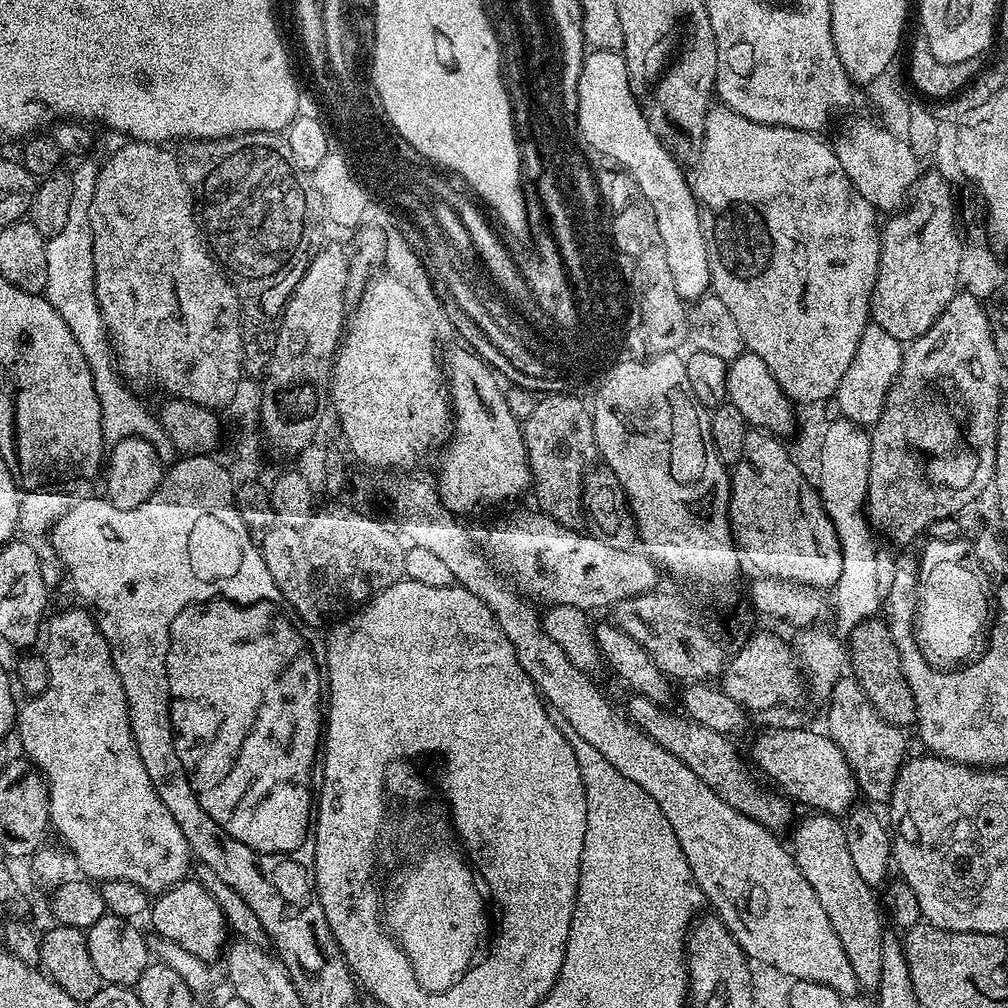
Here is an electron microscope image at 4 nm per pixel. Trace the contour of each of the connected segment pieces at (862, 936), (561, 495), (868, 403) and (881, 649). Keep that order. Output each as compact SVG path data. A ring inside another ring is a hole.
M812 814L809 820L801 822L796 832L794 855L806 882L814 886L814 894L818 894L822 910L826 910L826 918L830 918L834 934L838 934L838 942L846 952L850 970L854 970L857 985L861 989L876 990L879 975L882 974L882 944L886 925L880 921L877 893L869 884L862 882L862 877L850 859L850 850L846 850L843 823L834 816Z
M548 394L543 398L537 399L537 403L540 408L534 409L534 414L530 414L530 418L526 418L522 421L522 431L524 433L524 445L526 446L526 454L528 455L528 468L532 471L532 482L531 487L536 488L536 500L538 503L539 511L543 512L545 516L549 516L551 520L556 520L562 526L566 526L567 528L571 528L573 530L579 529L581 527L580 523L584 520L584 512L580 509L580 496L576 493L576 487L579 486L580 480L579 476L583 474L584 467L587 466L588 463L591 462L592 459L597 459L598 453L596 451L596 435L594 434L594 430L592 429L592 413L586 407L584 409L584 404L579 395L576 394Z
M875 322L865 324L856 353L847 361L846 367L841 371L840 379L836 381L834 398L841 406L842 416L861 426L874 426L880 421L884 400L888 396L888 389L892 387L892 381L898 374L902 358L901 341L886 334L886 330L882 330L882 326L878 326Z
M871 618L854 627L846 637L846 660L851 675L858 682L880 717L897 726L908 726L914 720L914 705L900 673L900 661L896 658L896 647L883 619Z

